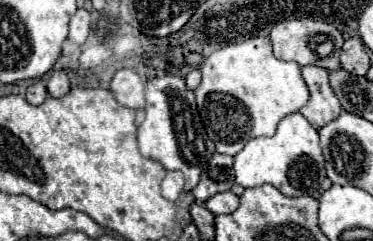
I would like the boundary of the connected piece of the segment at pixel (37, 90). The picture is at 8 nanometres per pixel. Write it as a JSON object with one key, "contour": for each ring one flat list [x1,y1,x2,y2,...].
{"contour":[[36,79,36,81,32,81,28,85,28,91,26,91,26,101,28,103,40,105,40,103,44,103,46,97,48,97,48,89,46,89,46,85,40,79]]}

